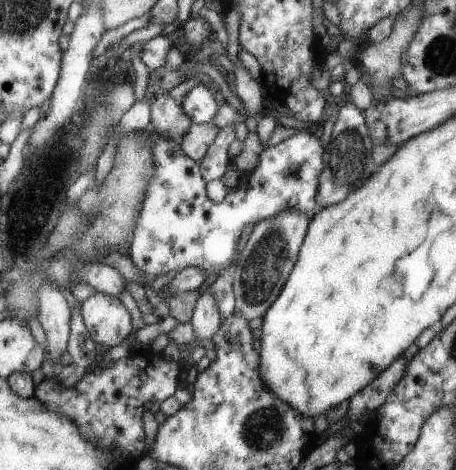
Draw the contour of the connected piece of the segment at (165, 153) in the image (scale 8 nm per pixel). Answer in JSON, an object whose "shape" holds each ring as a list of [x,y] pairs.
{"shape":[[[302,130],[299,134],[296,134],[296,136],[286,138],[286,140],[278,142],[274,146],[269,145],[268,148],[260,152],[259,162],[256,164],[254,169],[250,172],[240,174],[238,184],[234,186],[234,188],[228,188],[223,200],[217,204],[210,201],[206,196],[206,191],[204,190],[205,182],[203,181],[203,177],[199,171],[199,163],[183,154],[180,142],[173,141],[172,139],[164,139],[152,133],[151,152],[154,154],[155,174],[154,177],[151,178],[150,182],[148,182],[148,186],[146,186],[146,196],[143,198],[142,208],[139,210],[140,214],[138,216],[138,222],[136,222],[134,233],[132,234],[132,238],[130,238],[131,245],[129,248],[129,258],[138,269],[148,275],[148,278],[154,278],[158,275],[167,273],[170,270],[182,270],[186,267],[196,267],[202,269],[207,276],[210,274],[220,275],[226,267],[229,267],[229,264],[232,261],[236,260],[236,256],[238,256],[236,243],[238,242],[240,231],[244,228],[246,223],[257,223],[258,221],[263,221],[268,217],[274,217],[275,214],[283,213],[288,209],[296,209],[297,213],[304,213],[308,220],[314,216],[317,211],[315,196],[318,188],[318,175],[320,174],[323,165],[321,157],[322,151],[323,148],[320,146],[319,140],[316,140],[312,134],[304,134]]]}

